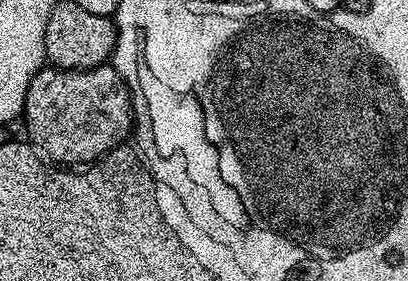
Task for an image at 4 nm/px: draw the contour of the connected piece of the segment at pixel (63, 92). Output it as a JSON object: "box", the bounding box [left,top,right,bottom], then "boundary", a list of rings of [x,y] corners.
{"box":[24,63,135,163],"boundary":[[[109,63],[97,65],[93,69],[42,67],[31,79],[31,87],[27,87],[24,121],[29,128],[28,140],[53,163],[60,158],[73,160],[91,157],[135,129],[133,99],[129,87]]]}

